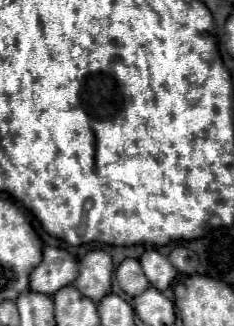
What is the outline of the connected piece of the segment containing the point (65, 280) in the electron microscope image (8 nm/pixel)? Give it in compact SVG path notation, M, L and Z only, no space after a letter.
M43 247L43 261L31 273L31 291L53 295L57 289L77 279L77 259L65 249Z

